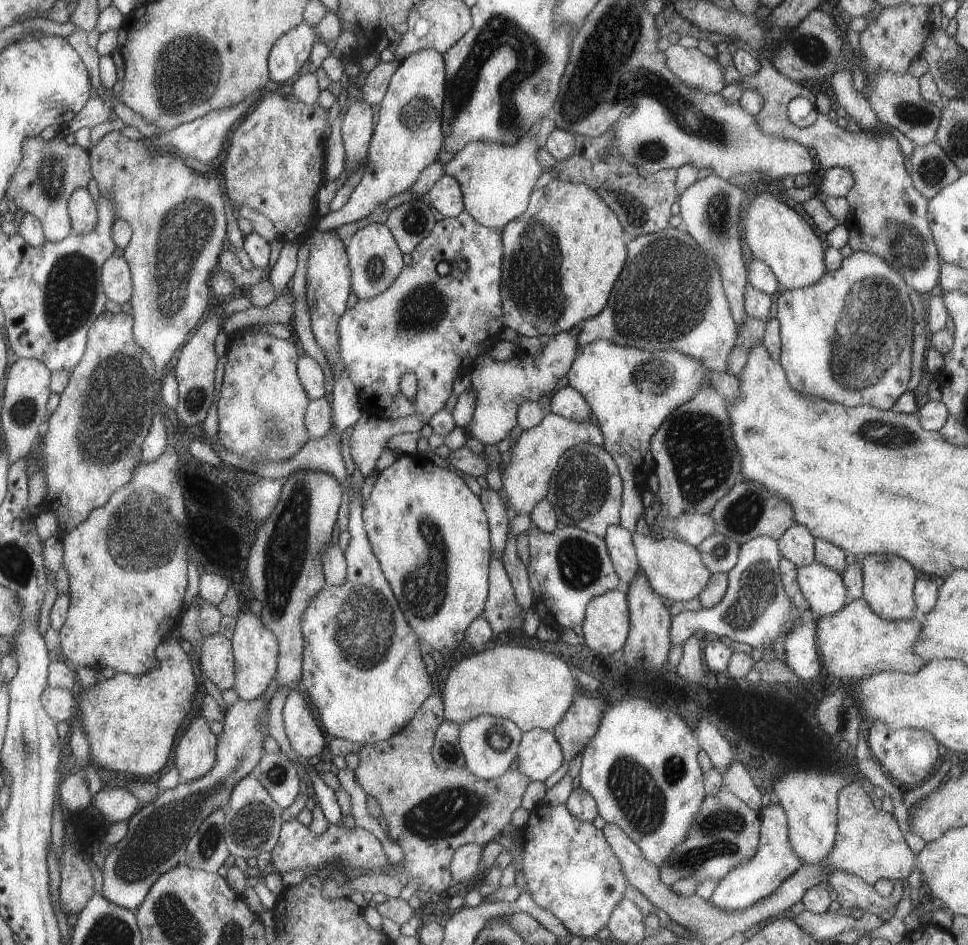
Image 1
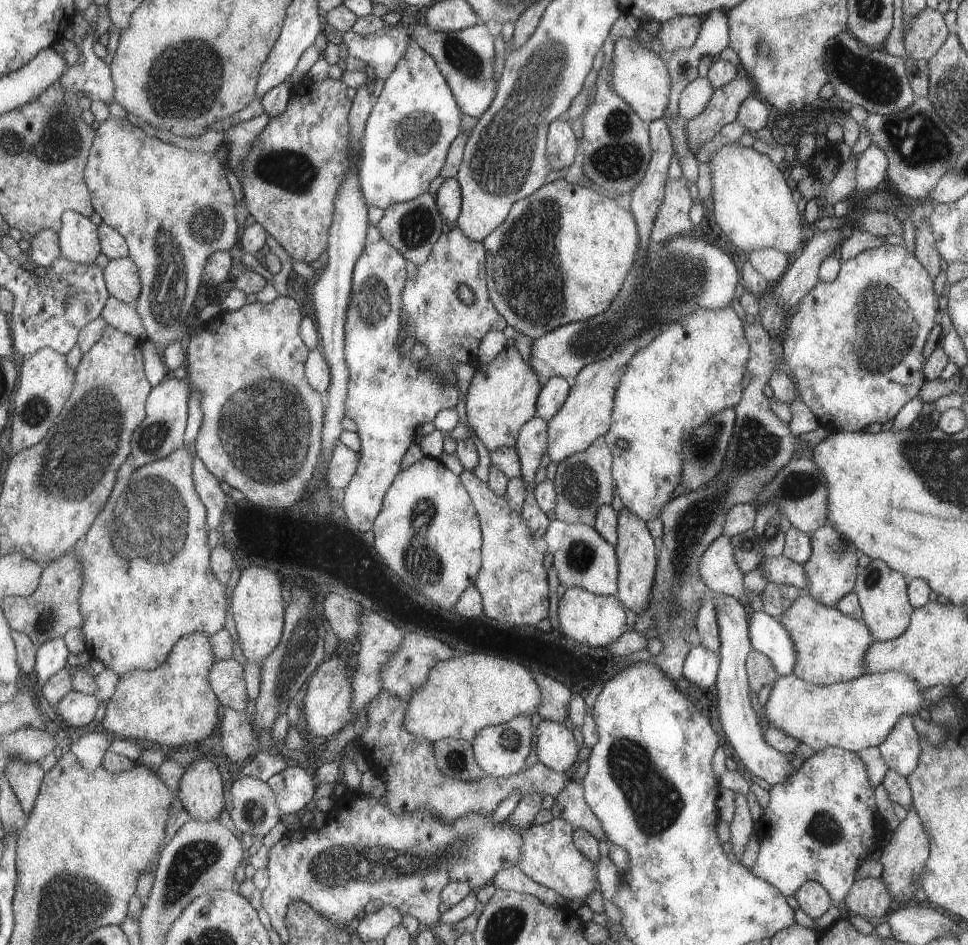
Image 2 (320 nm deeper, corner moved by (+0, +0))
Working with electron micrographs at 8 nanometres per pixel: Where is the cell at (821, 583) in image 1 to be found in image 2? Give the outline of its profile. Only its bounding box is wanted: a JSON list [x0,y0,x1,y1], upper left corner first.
[758,556,808,590]

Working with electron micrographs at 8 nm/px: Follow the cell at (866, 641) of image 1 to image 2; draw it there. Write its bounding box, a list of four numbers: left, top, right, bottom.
[778,593,874,685]

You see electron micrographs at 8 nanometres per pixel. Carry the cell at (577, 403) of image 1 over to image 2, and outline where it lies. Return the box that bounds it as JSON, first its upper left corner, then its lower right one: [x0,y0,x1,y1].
[536,377,571,421]

